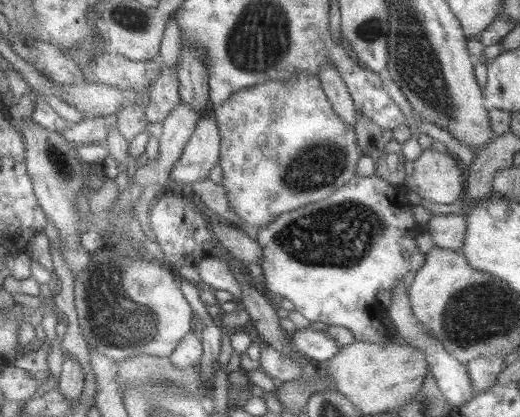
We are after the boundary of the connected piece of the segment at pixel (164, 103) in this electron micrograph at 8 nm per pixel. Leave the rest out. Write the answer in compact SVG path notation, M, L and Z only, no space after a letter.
M178 60L174 67L164 66L160 75L151 81L149 86L150 101L147 103L148 109L146 109L146 115L152 121L150 123L157 121L164 123L165 119L181 105L180 65Z

